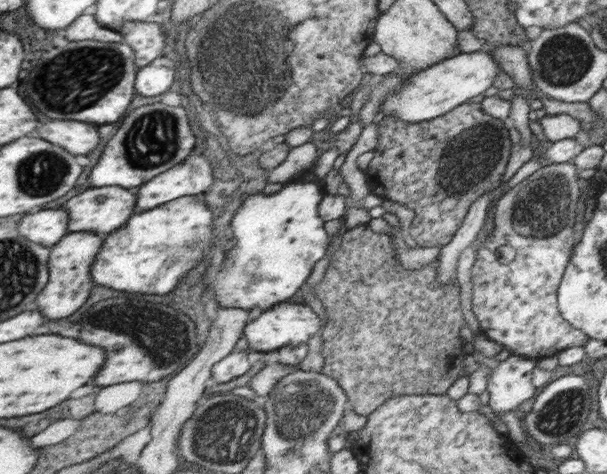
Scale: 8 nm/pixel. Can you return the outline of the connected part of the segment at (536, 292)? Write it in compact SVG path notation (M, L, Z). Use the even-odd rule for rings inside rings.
M530 178L522 180L514 187L507 190L496 202L494 208L494 228L490 230L486 240L480 244L475 261L470 268L471 272L471 311L479 324L479 332L486 338L501 344L511 355L525 357L532 360L540 360L544 357L552 357L570 347L584 347L588 345L589 338L583 331L573 327L559 313L558 282L560 276L564 276L564 270L568 266L568 260L575 250L576 242L580 242L580 234L576 234L576 210L572 224L566 224L557 234L534 238L526 234L516 234L512 230L512 206L516 202L518 190L522 190L528 184Z

